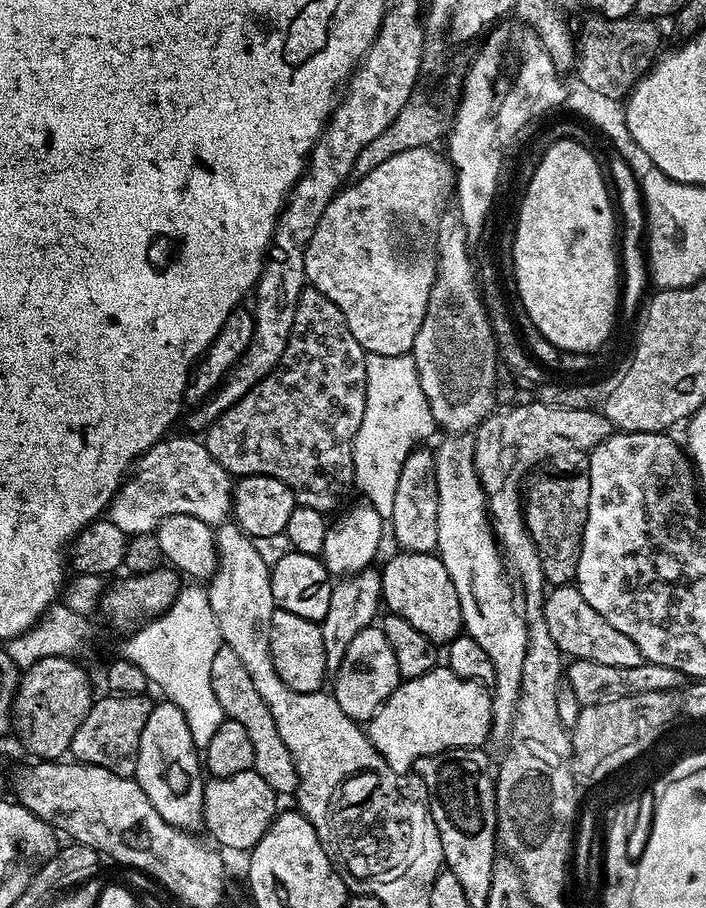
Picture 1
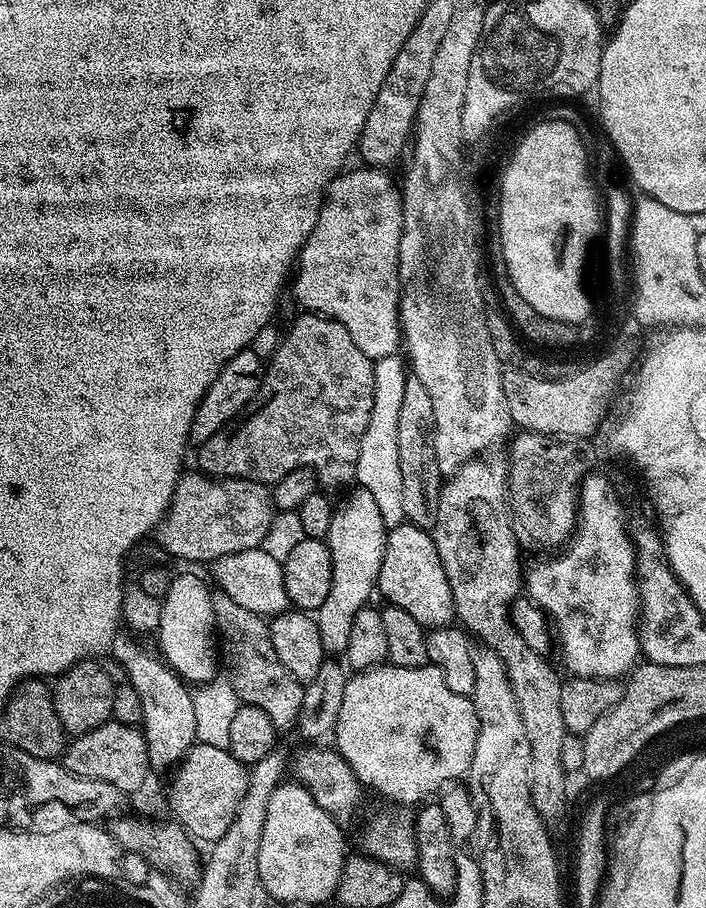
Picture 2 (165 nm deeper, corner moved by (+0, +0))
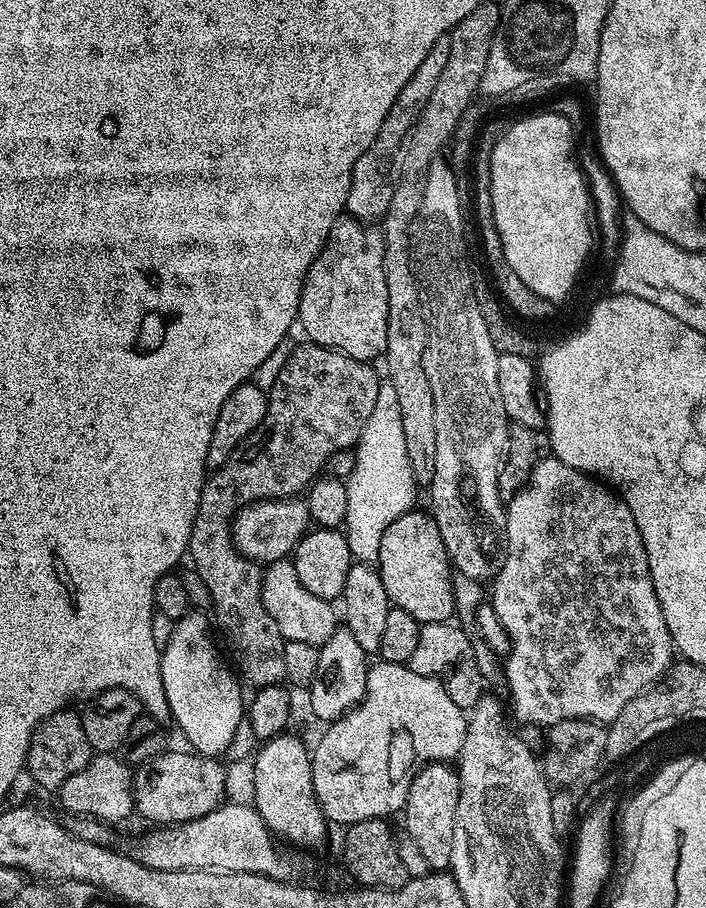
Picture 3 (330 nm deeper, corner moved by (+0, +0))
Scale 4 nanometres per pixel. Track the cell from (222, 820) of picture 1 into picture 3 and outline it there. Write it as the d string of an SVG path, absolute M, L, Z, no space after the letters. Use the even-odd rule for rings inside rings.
M166 750L161 756L156 756L137 767L134 772L134 808L144 820L149 820L152 826L171 826L184 824L187 820L197 820L210 814L225 803L224 768L214 756L201 756L199 752L183 750L172 752Z

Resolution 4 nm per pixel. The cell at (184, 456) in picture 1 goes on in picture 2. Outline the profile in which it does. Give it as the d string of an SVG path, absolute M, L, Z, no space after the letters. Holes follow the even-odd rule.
M199 470L185 471L176 483L172 501L160 527L154 536L159 544L165 548L169 557L180 560L205 560L211 562L222 558L226 554L238 554L242 550L259 548L265 543L268 531L272 528L272 512L274 505L272 494L267 484L260 484L257 480L230 480L227 478L213 478L205 476Z

